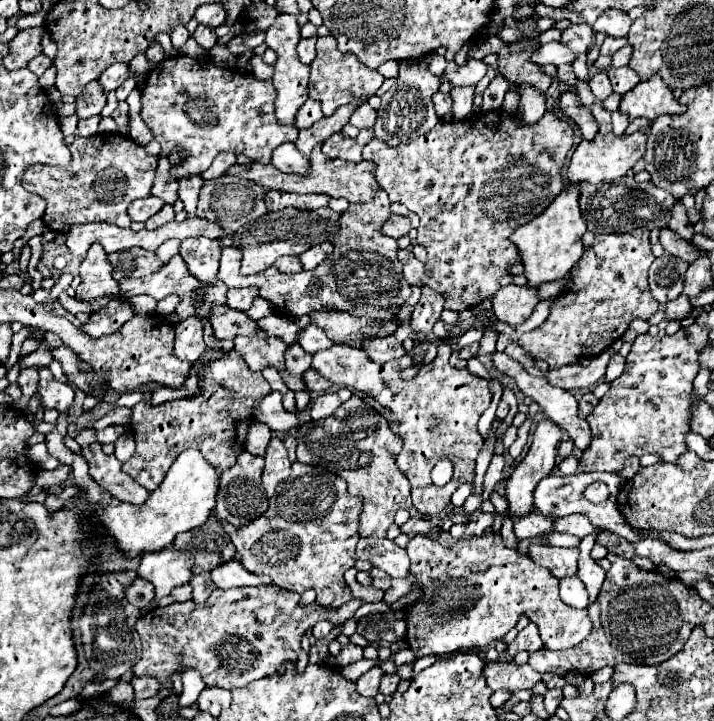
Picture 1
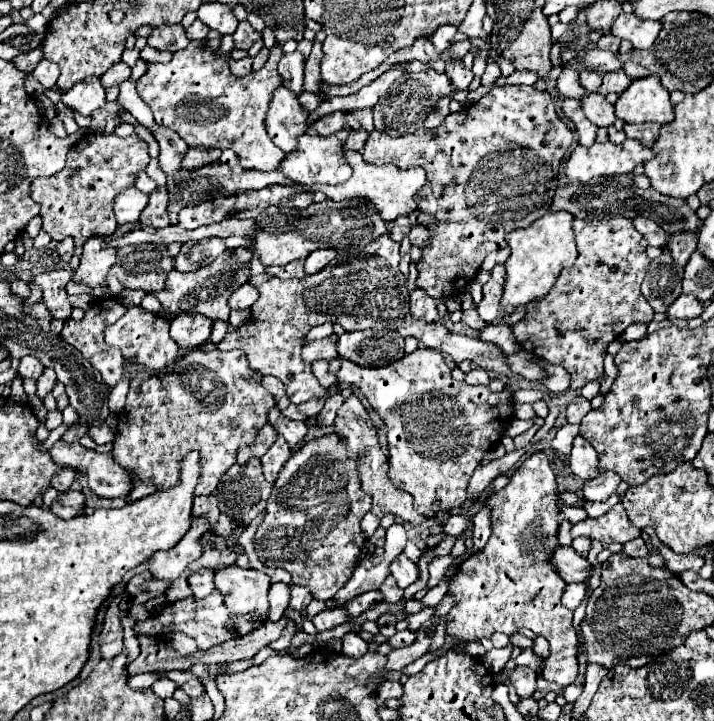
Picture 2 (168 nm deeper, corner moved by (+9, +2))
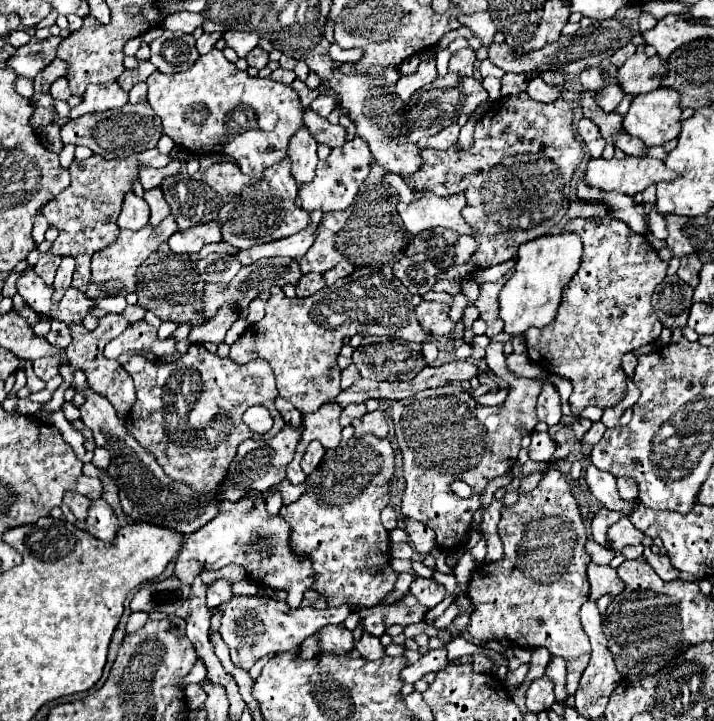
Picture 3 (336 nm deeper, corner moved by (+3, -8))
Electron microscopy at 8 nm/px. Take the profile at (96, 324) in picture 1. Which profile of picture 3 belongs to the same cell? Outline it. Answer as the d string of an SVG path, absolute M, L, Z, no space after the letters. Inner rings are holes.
M106 314L104 318L100 318L98 328L92 330L92 332L86 330L80 322L76 322L76 324L70 324L72 342L70 342L70 346L66 348L68 362L70 362L72 366L80 366L80 368L84 370L84 374L86 374L88 384L92 386L92 390L98 392L98 394L104 394L104 396L112 402L112 406L114 406L116 412L118 412L118 418L126 418L128 412L130 412L130 408L132 408L132 404L134 404L134 400L136 400L134 380L130 378L128 372L124 372L124 366L122 366L120 362L116 362L116 360L106 360L106 358L102 356L102 350L104 350L104 346L106 346L112 338L120 336L126 328L128 328L128 320L126 320L122 314Z

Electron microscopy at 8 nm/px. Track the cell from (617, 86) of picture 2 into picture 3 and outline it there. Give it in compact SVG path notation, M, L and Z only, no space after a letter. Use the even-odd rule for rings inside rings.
M618 84L604 86L604 90L596 92L596 96L594 96L596 104L598 104L602 110L606 110L606 112L612 112L612 110L622 102L622 98L624 98L624 92L620 90Z

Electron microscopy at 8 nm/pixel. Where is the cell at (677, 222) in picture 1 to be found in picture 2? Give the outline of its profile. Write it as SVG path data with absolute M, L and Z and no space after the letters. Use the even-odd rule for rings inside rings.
M680 232L680 234L672 234L668 238L668 248L670 248L670 254L674 258L674 262L678 266L686 266L690 254L696 250L696 240L698 236L690 234L690 232Z

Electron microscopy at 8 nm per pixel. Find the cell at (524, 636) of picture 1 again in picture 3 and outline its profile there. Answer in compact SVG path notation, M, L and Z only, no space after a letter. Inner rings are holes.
M552 656L548 666L546 666L546 676L552 678L554 682L554 692L556 692L556 702L566 700L566 688L564 688L564 676L566 676L566 662L558 656Z

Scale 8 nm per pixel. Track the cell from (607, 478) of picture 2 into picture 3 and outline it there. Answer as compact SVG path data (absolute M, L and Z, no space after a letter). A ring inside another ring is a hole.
M618 478L618 494L622 500L636 500L638 496L638 488L636 482L632 478Z

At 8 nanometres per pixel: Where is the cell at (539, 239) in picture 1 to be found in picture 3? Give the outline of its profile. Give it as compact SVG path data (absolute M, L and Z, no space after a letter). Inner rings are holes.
M554 234L540 236L532 242L524 242L518 248L518 262L512 278L500 290L500 318L504 320L504 332L520 336L530 326L542 328L552 322L562 298L562 290L578 272L582 262L582 240L578 234Z

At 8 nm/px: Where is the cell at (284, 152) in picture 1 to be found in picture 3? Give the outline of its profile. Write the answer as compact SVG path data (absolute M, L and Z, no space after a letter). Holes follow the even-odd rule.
M354 136L352 140L348 140L342 148L334 148L326 160L318 162L314 180L298 186L300 206L308 212L314 212L314 210L330 212L330 210L348 208L354 202L360 184L368 178L368 172L370 172L368 164L370 164L370 148L360 136Z

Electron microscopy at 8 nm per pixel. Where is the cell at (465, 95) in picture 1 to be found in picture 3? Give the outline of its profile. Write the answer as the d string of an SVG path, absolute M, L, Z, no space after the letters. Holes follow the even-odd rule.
M466 48L458 54L454 54L450 58L450 72L456 72L460 74L460 78L472 78L474 74L474 62L476 62L476 56L474 56L474 50L472 48Z

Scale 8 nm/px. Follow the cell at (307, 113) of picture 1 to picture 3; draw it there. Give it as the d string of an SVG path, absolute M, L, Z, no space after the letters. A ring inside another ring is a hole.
M320 94L312 104L310 104L310 108L316 112L316 114L320 114L320 116L328 116L334 108L336 108L336 100L332 98L332 96L324 96L324 94Z

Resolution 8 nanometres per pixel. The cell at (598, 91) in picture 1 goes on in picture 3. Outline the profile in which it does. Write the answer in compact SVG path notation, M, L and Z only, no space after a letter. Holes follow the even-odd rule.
M586 68L580 74L580 82L592 94L596 94L598 90L602 90L602 86L604 86L604 78L602 78L602 72L598 68Z

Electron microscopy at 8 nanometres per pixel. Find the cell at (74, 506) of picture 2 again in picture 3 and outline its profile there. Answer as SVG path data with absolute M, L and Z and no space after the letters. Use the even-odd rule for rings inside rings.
M92 500L88 506L88 516L84 520L84 530L104 542L110 542L118 530L114 510L104 500Z

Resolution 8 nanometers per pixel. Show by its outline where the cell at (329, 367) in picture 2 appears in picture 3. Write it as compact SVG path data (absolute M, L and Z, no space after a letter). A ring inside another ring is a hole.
M350 364L346 370L342 370L342 380L340 380L340 382L342 382L342 384L340 384L340 386L342 386L342 390L344 390L344 388L350 388L358 378L360 378L360 374L358 374L356 366L352 366L352 364Z

